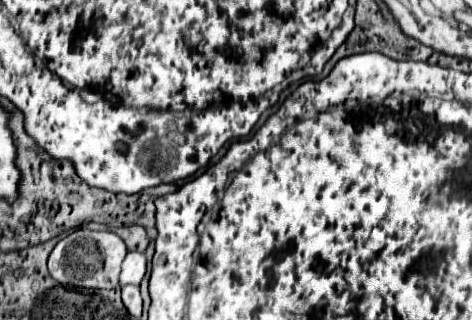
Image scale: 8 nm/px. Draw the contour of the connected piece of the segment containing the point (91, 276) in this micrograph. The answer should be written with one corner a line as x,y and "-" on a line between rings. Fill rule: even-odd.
76,229
70,231
48,257
50,275
62,285
90,287
90,289
116,289
120,287
120,265
126,257
124,241
112,231
90,231

